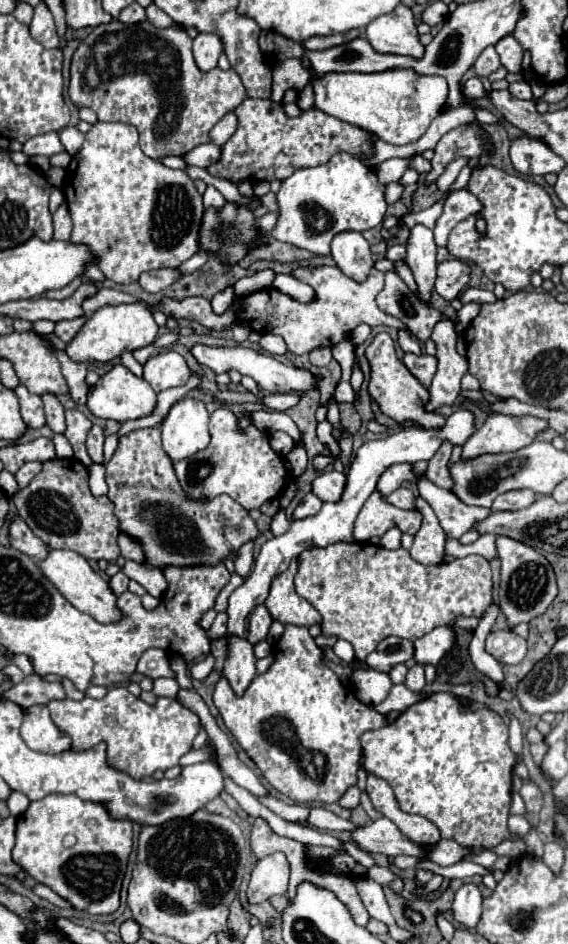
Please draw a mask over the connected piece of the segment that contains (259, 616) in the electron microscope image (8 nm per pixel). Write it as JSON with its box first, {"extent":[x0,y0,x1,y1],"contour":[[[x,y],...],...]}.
{"extent":[247,604,273,644],"contour":[[[259,604],[255,606],[255,610],[251,612],[251,618],[249,618],[249,634],[247,634],[247,640],[251,644],[257,644],[259,640],[263,640],[269,632],[269,626],[271,626],[273,618],[267,610],[265,604]]]}

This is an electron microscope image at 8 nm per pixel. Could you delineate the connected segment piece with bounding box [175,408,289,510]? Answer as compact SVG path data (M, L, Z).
M217 408L209 420L211 442L205 450L193 458L185 458L175 464L177 480L191 500L213 500L219 494L231 496L245 510L261 508L265 502L279 496L283 486L289 482L289 472L283 466L281 456L271 450L269 436L255 426L245 430L237 428L237 418L227 408Z

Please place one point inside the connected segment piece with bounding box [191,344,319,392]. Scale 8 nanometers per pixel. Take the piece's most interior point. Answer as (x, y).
(269, 373)

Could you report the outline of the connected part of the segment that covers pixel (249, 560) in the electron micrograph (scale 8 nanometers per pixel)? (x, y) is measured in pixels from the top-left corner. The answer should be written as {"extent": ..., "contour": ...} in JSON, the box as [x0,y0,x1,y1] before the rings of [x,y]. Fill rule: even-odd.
{"extent":[235,540,253,578],"contour":[[[247,540],[237,552],[235,552],[235,572],[243,578],[249,574],[253,564],[253,540]]]}

